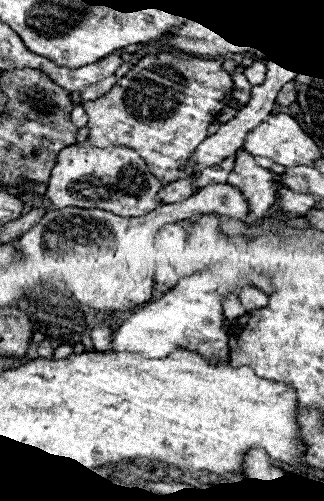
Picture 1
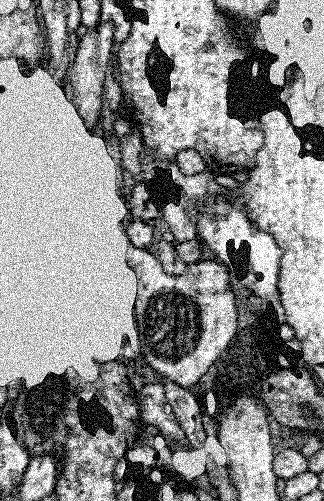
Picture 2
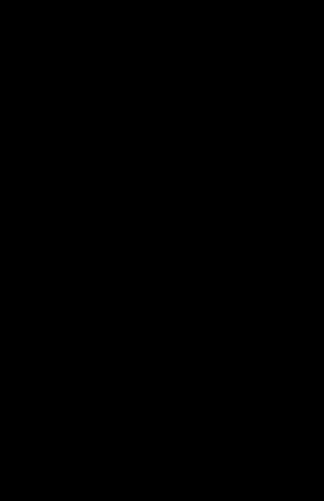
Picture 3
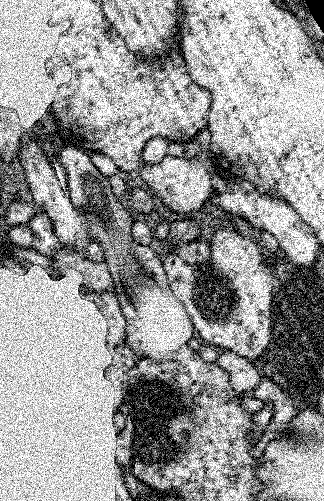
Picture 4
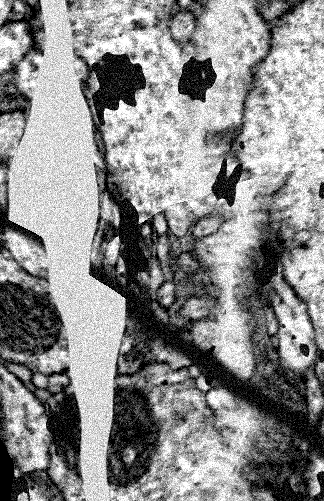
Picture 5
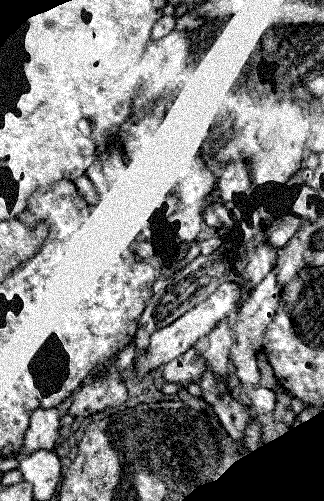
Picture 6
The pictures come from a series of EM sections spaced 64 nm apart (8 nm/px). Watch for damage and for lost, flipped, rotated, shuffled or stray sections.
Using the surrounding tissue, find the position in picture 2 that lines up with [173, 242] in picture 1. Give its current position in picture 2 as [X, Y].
[143, 234]

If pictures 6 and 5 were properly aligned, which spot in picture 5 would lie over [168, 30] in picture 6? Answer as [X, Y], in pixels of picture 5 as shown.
[320, 373]

